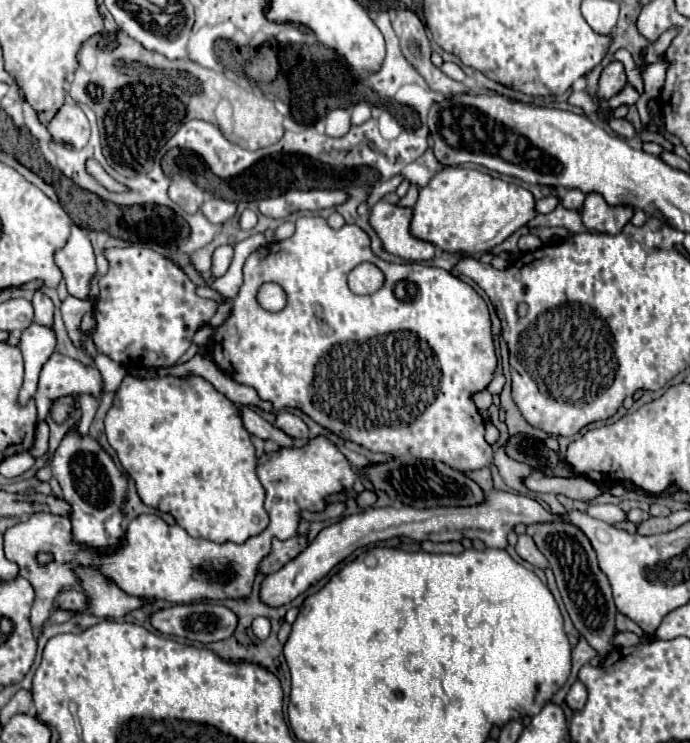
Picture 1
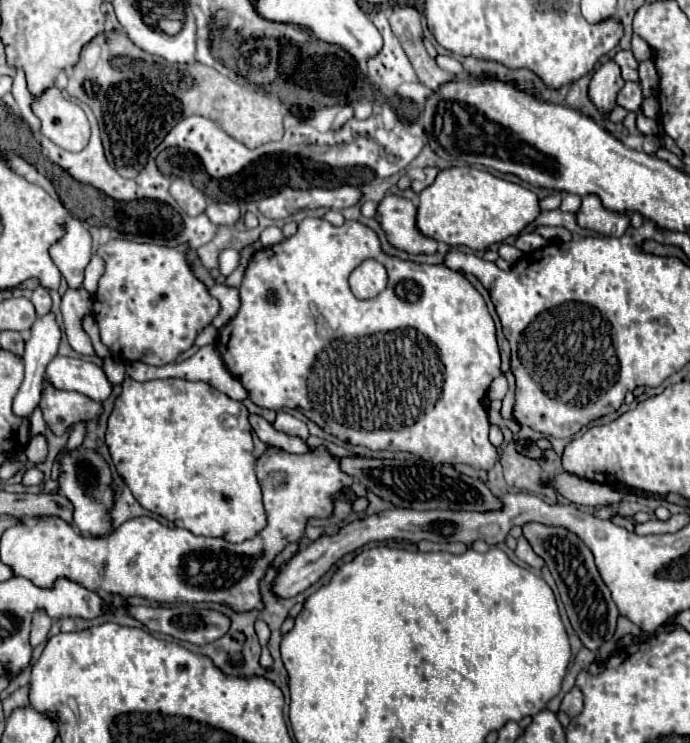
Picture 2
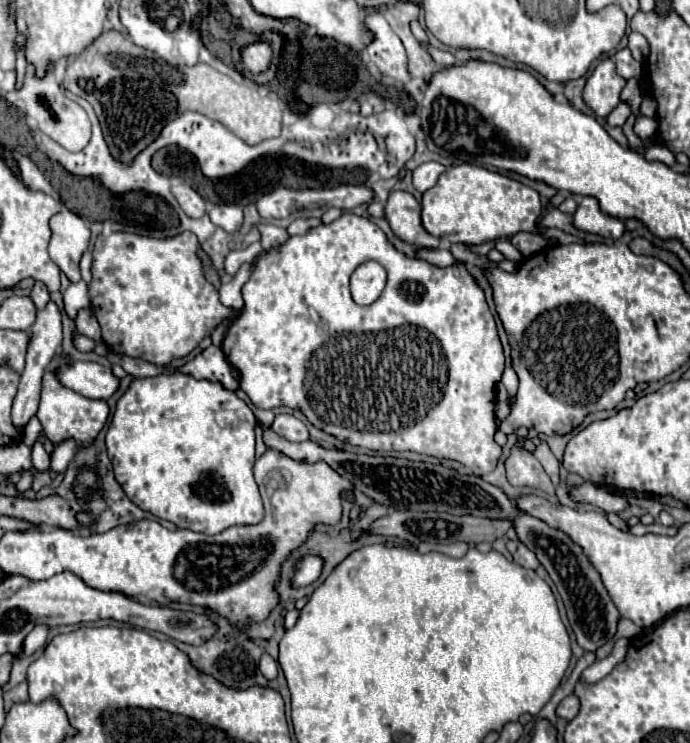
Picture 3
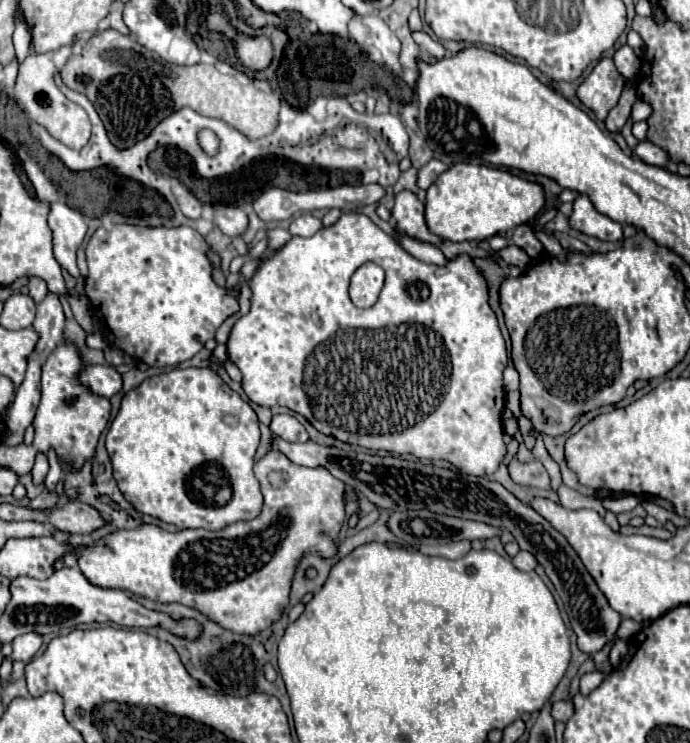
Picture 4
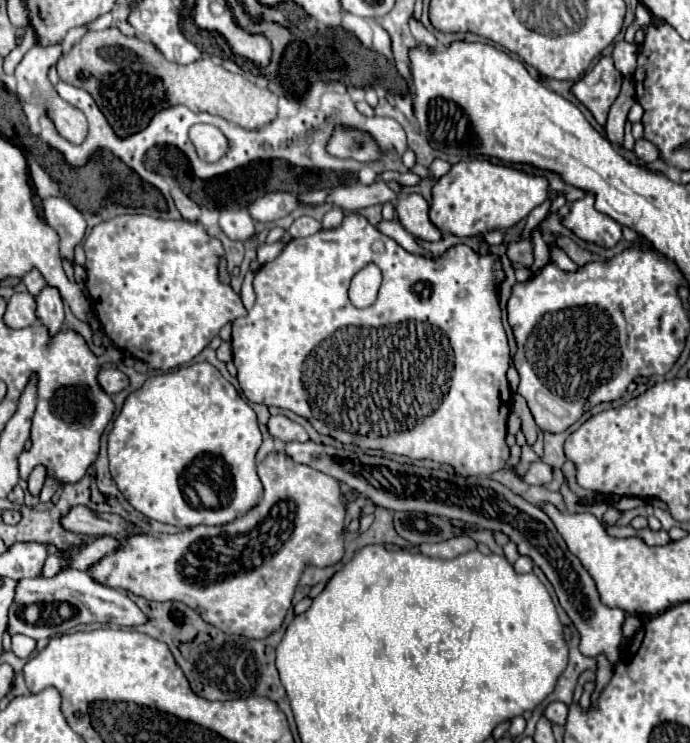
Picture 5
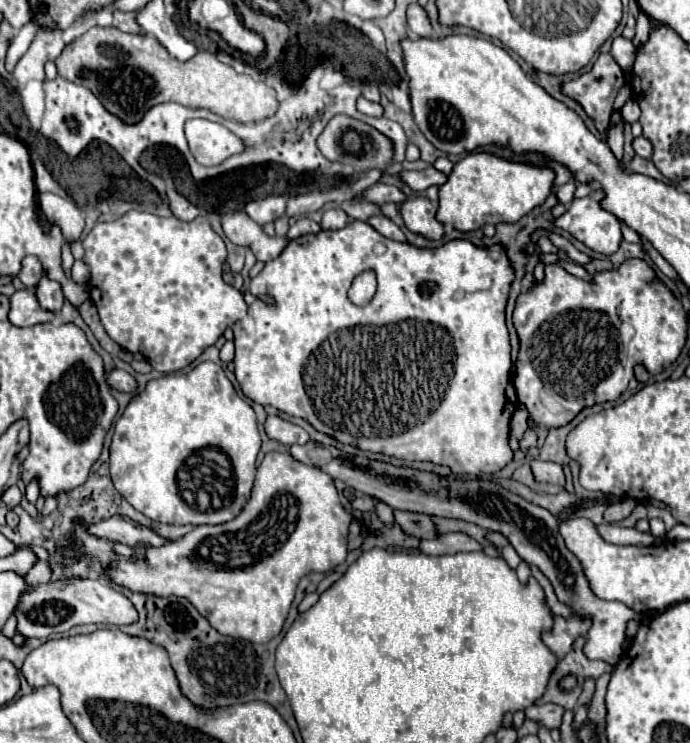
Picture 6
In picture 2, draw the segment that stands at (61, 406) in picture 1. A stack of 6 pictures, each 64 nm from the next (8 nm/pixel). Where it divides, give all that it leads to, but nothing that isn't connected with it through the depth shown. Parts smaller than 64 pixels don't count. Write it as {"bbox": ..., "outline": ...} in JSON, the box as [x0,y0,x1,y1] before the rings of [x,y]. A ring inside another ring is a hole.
{"bbox":[42,386,102,434],"outline":[[[46,386],[42,394],[42,412],[54,434],[62,434],[80,420],[96,420],[102,406],[78,392],[56,392],[56,388]]]}

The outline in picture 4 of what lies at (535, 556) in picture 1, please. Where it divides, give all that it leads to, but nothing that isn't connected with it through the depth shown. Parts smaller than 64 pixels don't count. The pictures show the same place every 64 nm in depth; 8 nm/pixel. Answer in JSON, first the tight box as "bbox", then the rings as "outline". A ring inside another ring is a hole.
{"bbox":[514,550,536,572],"outline":[[[520,550],[520,552],[516,554],[516,558],[514,558],[516,568],[518,568],[518,570],[524,570],[524,572],[534,570],[534,562],[536,562],[536,558],[534,558],[530,552],[526,552],[526,550]]]}

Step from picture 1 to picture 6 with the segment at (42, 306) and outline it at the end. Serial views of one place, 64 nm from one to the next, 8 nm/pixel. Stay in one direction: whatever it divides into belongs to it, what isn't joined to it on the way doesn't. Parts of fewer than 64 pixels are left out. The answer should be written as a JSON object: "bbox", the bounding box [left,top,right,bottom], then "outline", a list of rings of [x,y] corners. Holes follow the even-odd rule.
{"bbox":[18,256,42,290],"outline":[[[26,256],[24,258],[24,266],[22,266],[22,272],[18,274],[18,278],[26,284],[28,290],[36,290],[40,278],[42,278],[42,268],[40,268],[40,262],[34,258],[34,256]]]}

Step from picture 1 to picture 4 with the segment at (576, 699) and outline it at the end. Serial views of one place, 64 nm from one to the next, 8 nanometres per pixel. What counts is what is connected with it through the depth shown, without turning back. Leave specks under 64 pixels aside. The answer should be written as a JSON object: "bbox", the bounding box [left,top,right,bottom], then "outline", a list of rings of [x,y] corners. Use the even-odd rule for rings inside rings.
{"bbox":[552,700,574,722],"outline":[[[558,700],[558,702],[554,702],[554,706],[552,706],[552,716],[554,716],[554,720],[566,722],[566,720],[572,718],[572,714],[574,714],[574,704],[572,704],[572,700]]]}

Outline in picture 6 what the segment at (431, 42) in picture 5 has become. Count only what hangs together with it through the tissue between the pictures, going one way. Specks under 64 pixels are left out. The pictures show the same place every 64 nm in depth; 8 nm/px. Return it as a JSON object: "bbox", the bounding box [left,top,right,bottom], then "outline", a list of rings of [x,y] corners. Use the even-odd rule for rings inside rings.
{"bbox":[408,4,434,38],"outline":[[[412,4],[408,8],[408,24],[410,24],[410,30],[414,32],[414,36],[418,36],[418,38],[434,38],[434,30],[432,30],[428,18],[426,18],[426,12],[418,4]]]}

